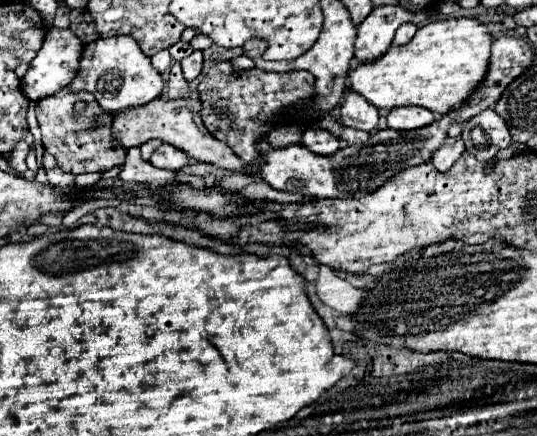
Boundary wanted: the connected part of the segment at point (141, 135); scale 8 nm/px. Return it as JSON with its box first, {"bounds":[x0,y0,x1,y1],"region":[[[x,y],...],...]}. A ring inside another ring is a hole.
{"bounds":[112,97,246,171],"region":[[[190,97],[190,99],[176,99],[176,101],[166,101],[166,99],[154,99],[150,103],[146,103],[144,107],[134,107],[134,109],[124,109],[122,113],[114,113],[114,121],[112,121],[112,133],[114,137],[120,141],[120,145],[124,145],[126,149],[134,147],[134,145],[142,145],[150,139],[162,139],[168,145],[174,145],[178,149],[182,149],[184,153],[188,153],[188,157],[194,157],[198,161],[206,161],[206,163],[214,163],[218,167],[224,169],[232,169],[232,171],[242,171],[242,167],[246,165],[242,159],[238,159],[232,149],[214,139],[208,129],[204,127],[202,119],[200,119],[200,99]]]}

